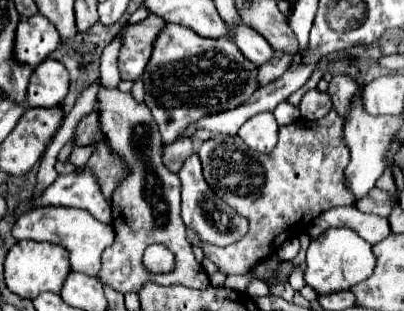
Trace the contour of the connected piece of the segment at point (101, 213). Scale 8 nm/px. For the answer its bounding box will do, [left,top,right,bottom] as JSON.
[30,171,112,223]

